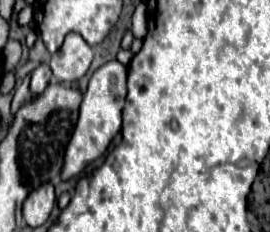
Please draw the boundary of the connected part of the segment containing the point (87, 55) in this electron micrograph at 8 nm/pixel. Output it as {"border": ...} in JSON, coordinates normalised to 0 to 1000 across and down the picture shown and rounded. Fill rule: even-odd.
{"border":[[[256,142],[226,194],[226,211],[189,246],[189,306],[219,349],[270,358],[300,341],[344,254],[344,211],[293,142]]]}

